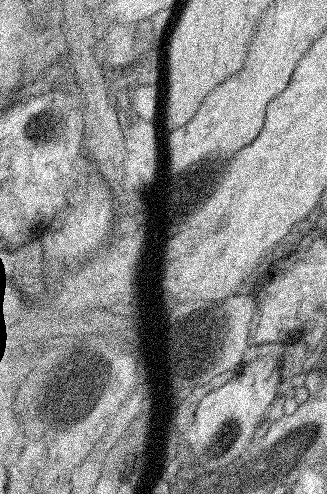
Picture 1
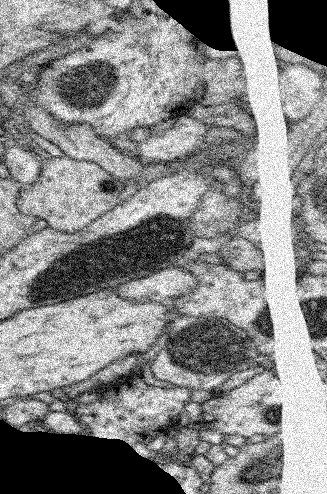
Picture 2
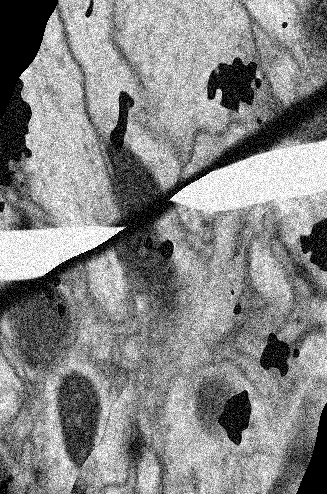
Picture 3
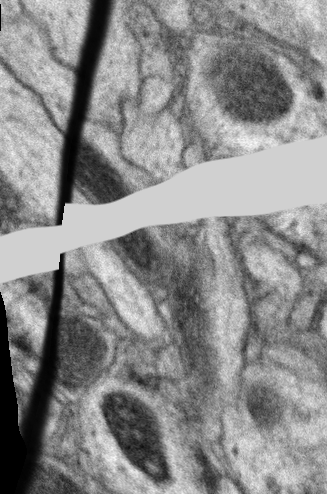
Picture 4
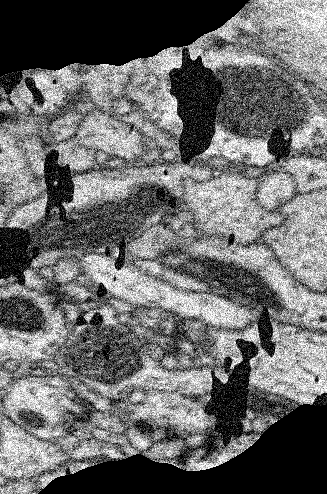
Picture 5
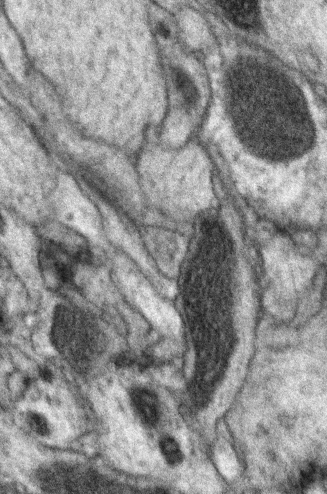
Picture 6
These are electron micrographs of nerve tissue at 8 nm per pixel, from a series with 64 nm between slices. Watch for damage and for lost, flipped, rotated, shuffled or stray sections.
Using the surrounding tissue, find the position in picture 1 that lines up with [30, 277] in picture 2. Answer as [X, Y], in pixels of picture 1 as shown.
[211, 145]

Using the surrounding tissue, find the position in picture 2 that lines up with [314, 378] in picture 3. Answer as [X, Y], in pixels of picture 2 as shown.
[321, 102]

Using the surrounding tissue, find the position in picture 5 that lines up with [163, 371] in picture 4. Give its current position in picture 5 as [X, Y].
[59, 271]

